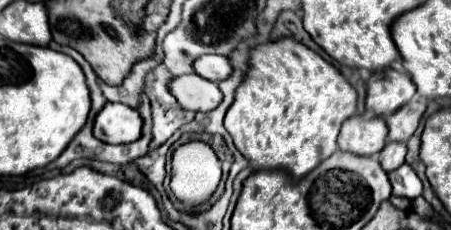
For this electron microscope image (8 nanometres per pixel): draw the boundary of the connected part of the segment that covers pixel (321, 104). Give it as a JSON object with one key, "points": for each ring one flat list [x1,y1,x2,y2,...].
{"points":[[278,38,274,42,256,44,250,50,248,72,242,84,236,88,234,102,226,112,224,124,226,130,232,134,236,148,250,160,252,170,282,168,298,180,312,172,312,168,316,168,322,160,332,156,334,150,338,150,336,138,340,126,356,112,356,100,356,90,338,72,338,68,334,68,300,40]]}

